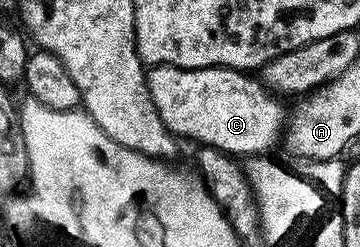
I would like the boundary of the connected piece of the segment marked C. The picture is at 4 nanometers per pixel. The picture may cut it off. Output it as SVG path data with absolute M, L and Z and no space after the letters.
M161 65L147 71L147 84L153 105L157 105L157 113L161 113L161 121L165 121L172 135L180 140L192 139L195 145L216 147L232 157L263 157L274 143L276 146L280 142L285 126L284 100L267 90L267 86L254 74L236 71L234 67L185 69Z

